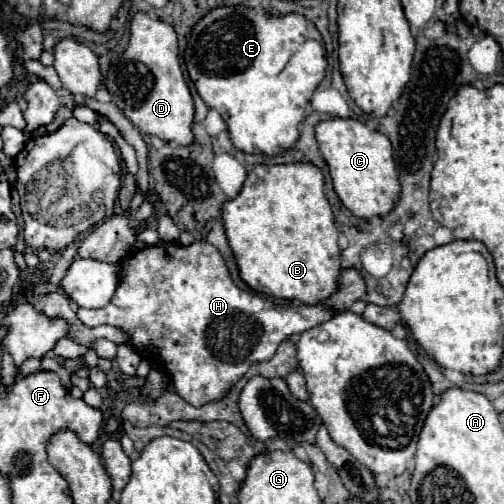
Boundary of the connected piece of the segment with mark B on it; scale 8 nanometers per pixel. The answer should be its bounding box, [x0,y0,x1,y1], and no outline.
[223,163,339,305]

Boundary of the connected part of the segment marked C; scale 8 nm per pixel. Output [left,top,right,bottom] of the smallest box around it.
[315,119,401,219]

